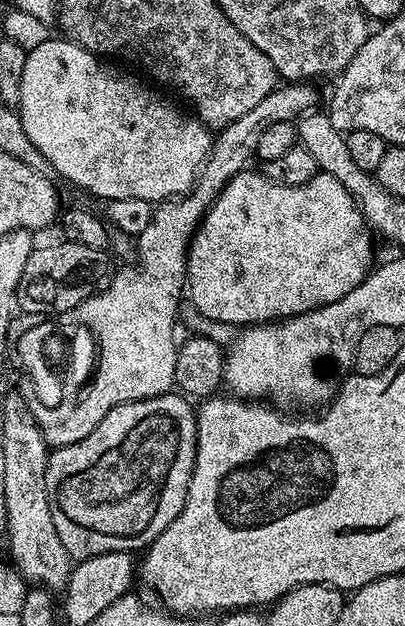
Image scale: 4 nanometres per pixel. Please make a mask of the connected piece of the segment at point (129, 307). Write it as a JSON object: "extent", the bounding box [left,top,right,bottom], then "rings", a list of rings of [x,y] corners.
{"extent":[32,82,320,448],"rings":[[[294,82],[291,84],[277,85],[276,89],[266,96],[266,100],[259,102],[255,108],[250,108],[246,116],[238,116],[229,126],[223,127],[219,131],[218,137],[212,143],[212,150],[208,158],[201,166],[196,182],[187,196],[161,202],[153,209],[152,223],[146,232],[142,232],[135,239],[136,266],[128,266],[125,270],[117,269],[112,275],[110,284],[99,294],[91,294],[82,304],[78,304],[74,311],[79,325],[91,332],[93,340],[96,341],[96,363],[91,377],[83,383],[81,392],[77,398],[69,397],[63,400],[57,407],[32,406],[32,414],[36,418],[36,423],[40,425],[40,431],[49,447],[59,448],[69,446],[78,440],[86,440],[98,424],[111,410],[118,408],[127,402],[137,402],[153,398],[159,394],[167,394],[174,386],[174,360],[176,359],[176,348],[178,337],[176,338],[176,326],[178,328],[178,311],[181,309],[180,290],[185,289],[186,275],[188,272],[188,248],[192,244],[192,238],[196,235],[196,229],[200,227],[204,220],[204,213],[214,204],[214,200],[222,192],[228,181],[235,174],[240,173],[249,165],[248,161],[256,158],[258,148],[258,136],[262,136],[265,128],[270,128],[270,124],[279,122],[295,123],[304,117],[305,114],[317,109],[316,101],[320,94],[315,90],[315,85],[308,82]]]}

